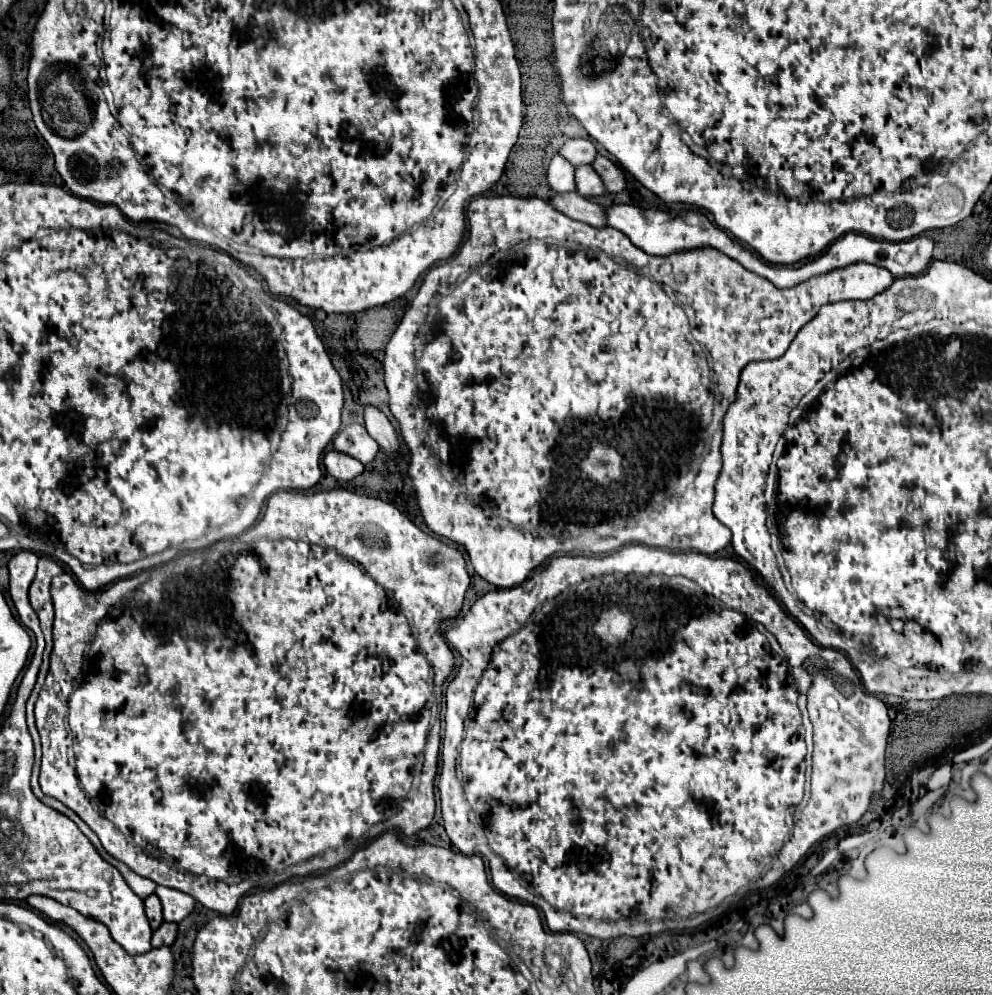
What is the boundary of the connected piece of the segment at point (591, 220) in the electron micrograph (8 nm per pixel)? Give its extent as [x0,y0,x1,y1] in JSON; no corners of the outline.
[552,193,606,227]

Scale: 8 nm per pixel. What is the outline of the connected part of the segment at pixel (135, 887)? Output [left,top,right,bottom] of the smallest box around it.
[102,851,156,899]

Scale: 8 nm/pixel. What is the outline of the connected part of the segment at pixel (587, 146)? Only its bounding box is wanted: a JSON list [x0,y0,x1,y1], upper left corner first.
[560,139,598,167]

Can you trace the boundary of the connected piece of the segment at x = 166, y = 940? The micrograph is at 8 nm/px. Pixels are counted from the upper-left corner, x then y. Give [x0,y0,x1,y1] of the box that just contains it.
[152,923,178,947]

